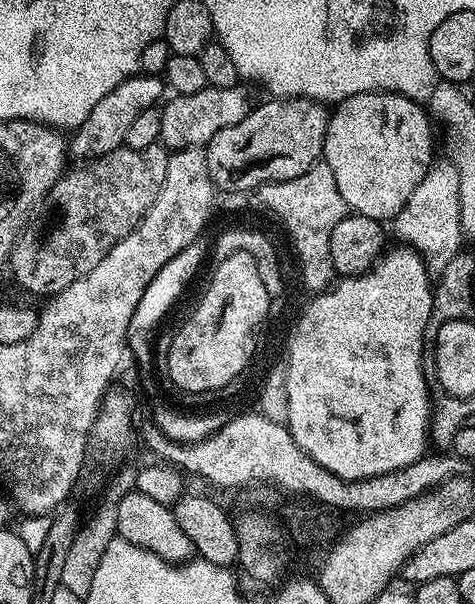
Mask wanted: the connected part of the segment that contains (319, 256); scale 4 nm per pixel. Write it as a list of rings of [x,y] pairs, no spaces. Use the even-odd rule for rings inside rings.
[[[319,163],[313,165],[308,171],[304,171],[304,175],[300,175],[296,179],[272,181],[268,185],[263,185],[262,197],[270,201],[270,205],[275,207],[282,217],[286,217],[287,224],[290,225],[290,229],[294,232],[298,250],[301,250],[302,262],[305,262],[306,265],[306,277],[301,284],[305,288],[314,289],[310,291],[325,290],[336,277],[332,267],[332,255],[330,254],[332,227],[336,227],[336,223],[340,223],[340,219],[344,219],[348,215],[348,210],[344,203],[344,195],[340,195],[340,187],[336,187],[336,175],[332,175],[332,167]]]

